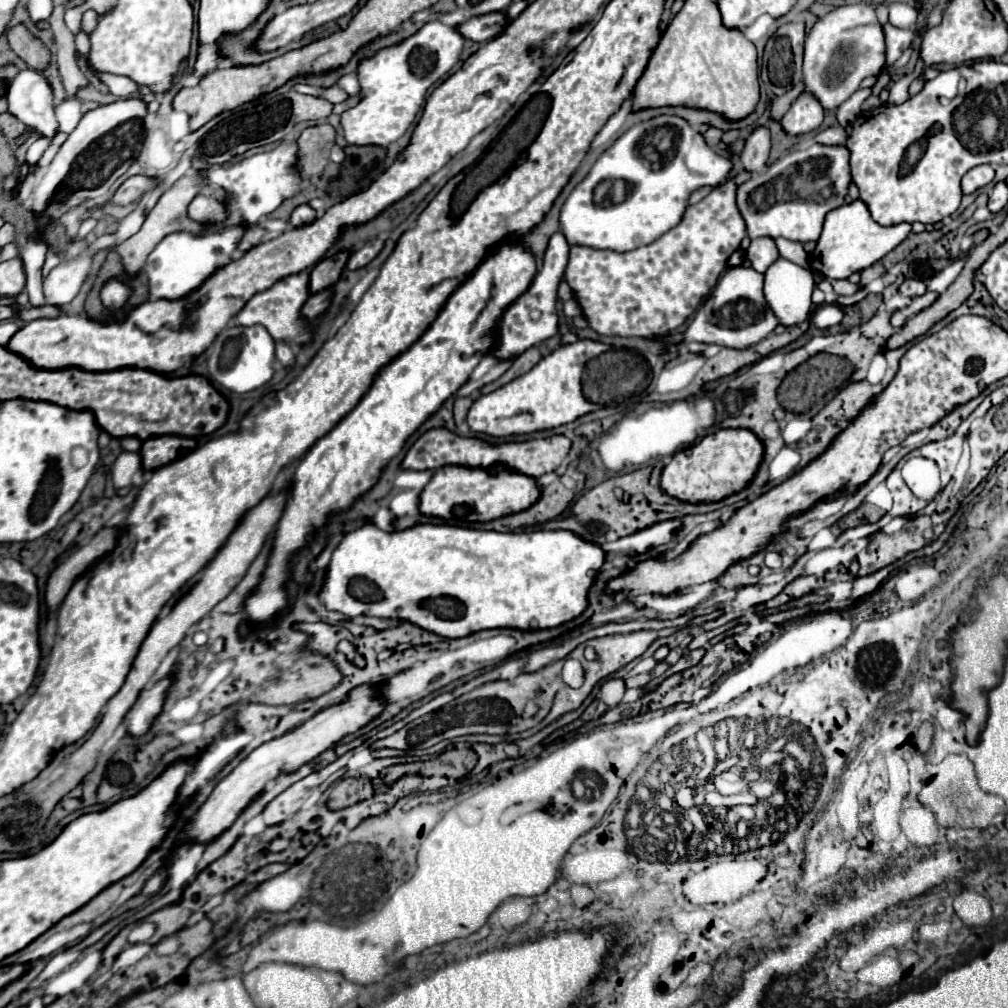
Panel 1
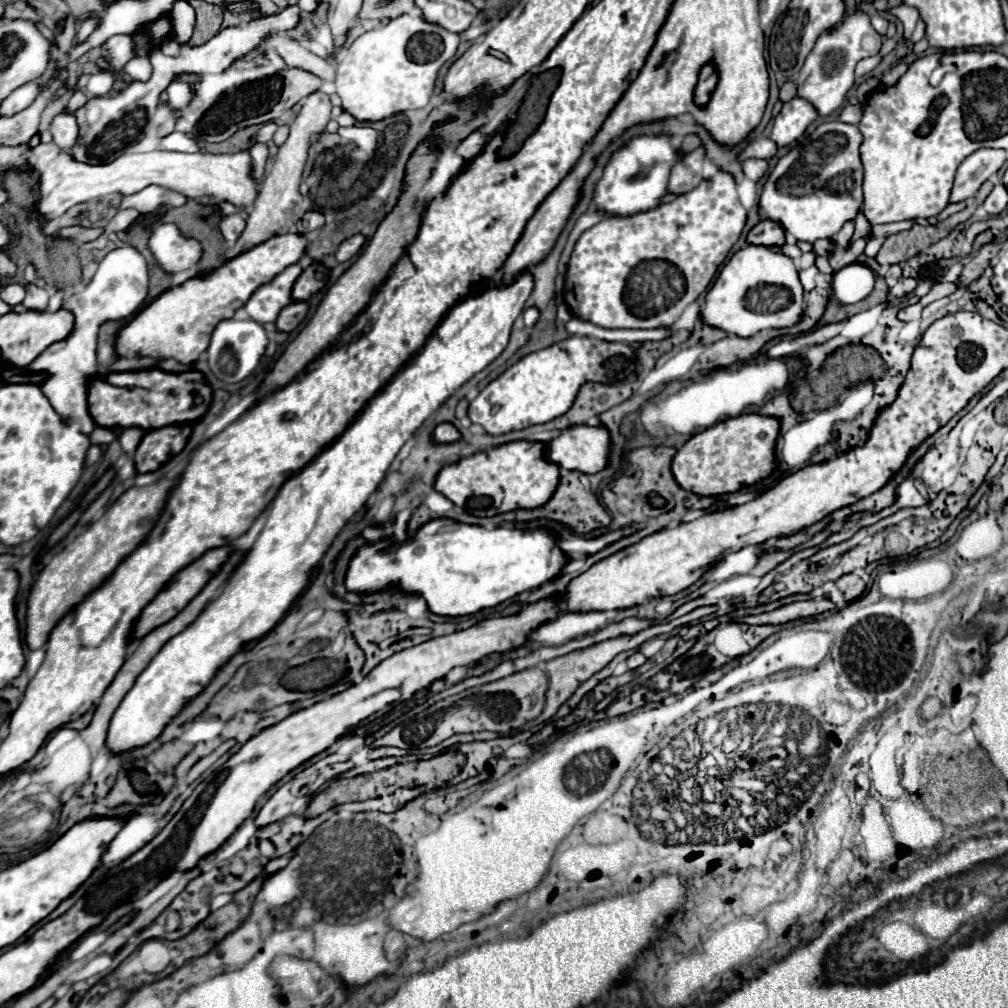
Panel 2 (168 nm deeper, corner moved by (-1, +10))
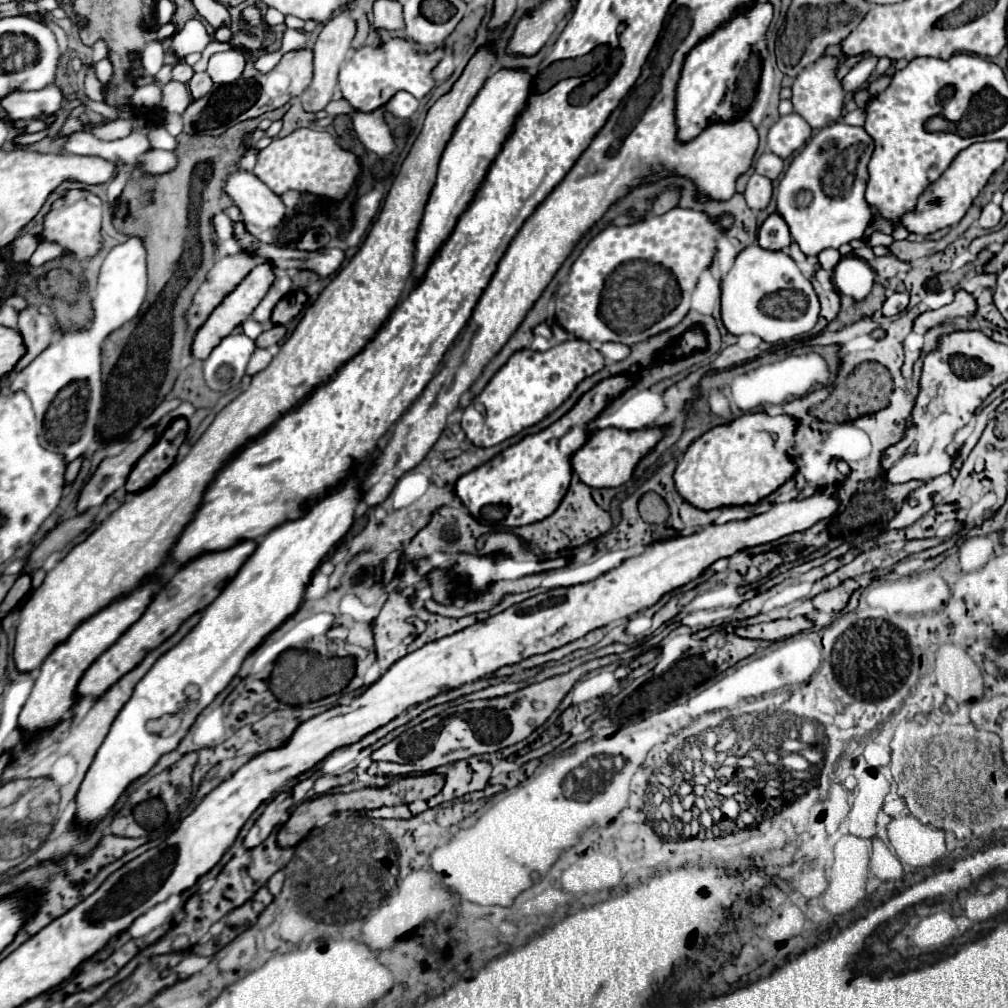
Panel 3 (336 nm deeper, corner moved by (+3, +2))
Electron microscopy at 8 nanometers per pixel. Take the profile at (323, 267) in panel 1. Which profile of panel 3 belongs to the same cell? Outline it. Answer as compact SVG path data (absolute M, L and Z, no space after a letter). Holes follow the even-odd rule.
M295 291L295 293L283 297L283 299L275 305L275 309L273 309L273 313L271 313L273 325L287 325L287 323L303 309L305 301L307 301L307 297L305 297L303 291Z

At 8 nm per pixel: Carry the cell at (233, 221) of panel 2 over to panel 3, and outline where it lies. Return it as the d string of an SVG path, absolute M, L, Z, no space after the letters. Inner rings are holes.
M217 213L215 217L213 217L213 229L215 229L215 233L219 235L219 239L231 239L231 235L233 235L233 221L227 217L227 213Z

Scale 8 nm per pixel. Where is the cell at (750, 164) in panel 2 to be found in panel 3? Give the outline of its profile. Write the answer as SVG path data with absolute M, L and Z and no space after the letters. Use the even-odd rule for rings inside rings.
M757 173L751 175L747 189L745 189L745 199L751 211L761 211L769 205L773 197L773 183L767 177L761 177Z

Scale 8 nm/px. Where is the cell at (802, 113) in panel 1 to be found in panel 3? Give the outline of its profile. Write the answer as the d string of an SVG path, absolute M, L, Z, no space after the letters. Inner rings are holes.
M785 115L781 117L771 129L769 129L769 149L779 155L781 159L787 159L793 151L801 149L805 145L805 141L811 137L813 129L809 127L809 123L797 115Z

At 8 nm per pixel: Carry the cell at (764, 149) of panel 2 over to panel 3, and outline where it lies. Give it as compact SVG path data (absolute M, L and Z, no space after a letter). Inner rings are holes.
M767 151L767 153L763 153L763 155L759 157L755 171L757 171L759 175L775 181L775 179L783 173L783 165L785 165L785 163L783 163L781 157L777 157L775 153L769 153L769 151Z

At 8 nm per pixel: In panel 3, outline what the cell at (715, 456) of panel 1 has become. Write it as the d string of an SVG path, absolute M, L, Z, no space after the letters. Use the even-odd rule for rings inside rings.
M747 413L709 429L689 445L675 469L679 495L703 511L727 505L755 505L797 473L797 465L789 455L797 425L799 421L789 415Z

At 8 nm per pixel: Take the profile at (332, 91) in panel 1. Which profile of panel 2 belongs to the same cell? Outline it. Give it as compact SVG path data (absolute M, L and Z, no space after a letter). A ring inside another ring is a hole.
M281 35L277 37L269 37L269 41L265 41L269 47L273 47L289 67L297 67L303 71L309 71L317 77L321 77L323 81L333 81L335 79L335 69L321 57L313 55L311 51L307 51L303 45L299 45L293 39L283 39Z

